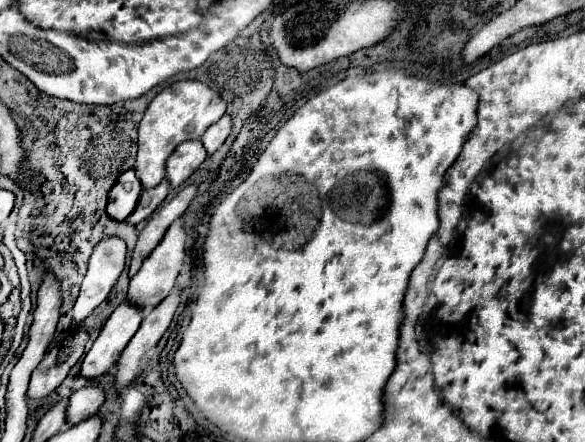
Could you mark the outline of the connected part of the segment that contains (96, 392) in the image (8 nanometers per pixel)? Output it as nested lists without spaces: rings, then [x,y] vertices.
[[[89,382],[87,386],[75,390],[69,398],[67,408],[67,424],[77,424],[93,414],[99,412],[99,408],[105,402],[105,390],[101,382]]]

